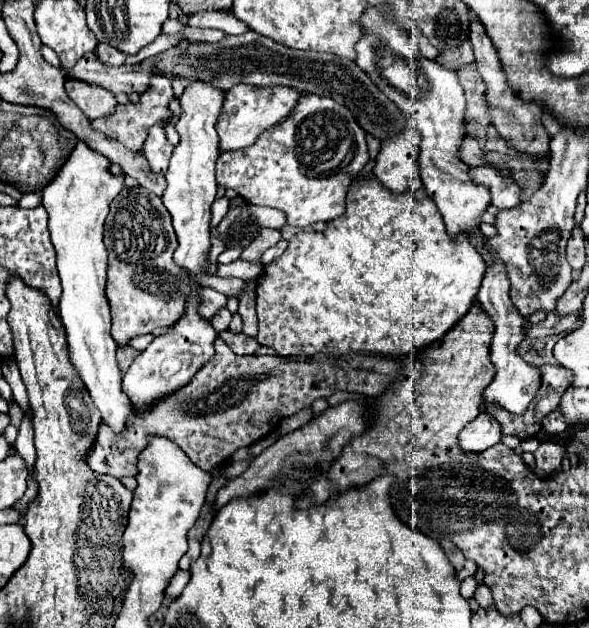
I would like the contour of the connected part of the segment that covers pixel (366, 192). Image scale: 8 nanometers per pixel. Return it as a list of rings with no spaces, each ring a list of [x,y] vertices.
[[[375,177],[361,179],[359,183],[351,183],[345,213],[341,217],[329,221],[329,225],[323,233],[315,233],[315,231],[313,233],[309,233],[309,231],[297,233],[289,241],[289,247],[285,249],[285,253],[281,257],[277,257],[275,261],[271,261],[269,265],[265,265],[265,273],[261,273],[257,277],[255,293],[257,293],[257,315],[259,315],[259,323],[261,323],[257,341],[259,341],[259,345],[275,349],[275,355],[279,355],[279,357],[297,357],[297,355],[309,357],[309,355],[317,355],[317,353],[325,353],[331,357],[343,357],[345,353],[373,353],[373,355],[383,355],[383,357],[403,357],[417,349],[425,349],[427,345],[431,345],[433,341],[443,337],[473,305],[473,299],[475,299],[481,279],[485,275],[485,261],[477,253],[479,251],[471,245],[469,239],[465,239],[465,235],[461,235],[461,239],[449,239],[443,219],[441,219],[441,213],[437,211],[435,203],[431,199],[427,199],[423,189],[419,189],[415,193],[407,193],[407,195],[393,195],[383,185],[379,185]]]

